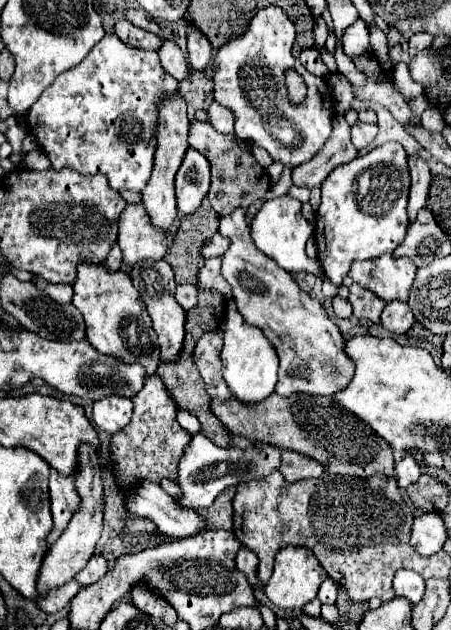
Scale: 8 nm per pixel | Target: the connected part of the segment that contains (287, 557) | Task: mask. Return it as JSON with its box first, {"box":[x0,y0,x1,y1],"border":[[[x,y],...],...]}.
{"box":[265,547,327,609],"border":[[[285,547],[285,549],[281,549],[277,553],[273,575],[271,575],[269,583],[265,585],[265,595],[277,607],[283,607],[283,609],[303,609],[303,605],[307,605],[309,601],[313,601],[317,597],[319,585],[325,579],[327,579],[325,569],[321,567],[317,557],[309,549],[305,549],[305,547],[299,547],[299,549],[297,547]]]}

